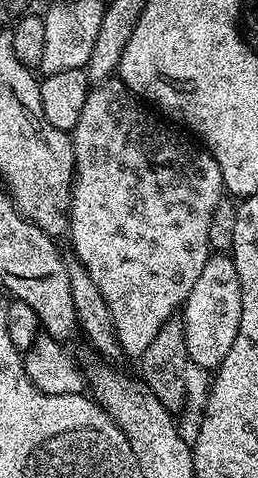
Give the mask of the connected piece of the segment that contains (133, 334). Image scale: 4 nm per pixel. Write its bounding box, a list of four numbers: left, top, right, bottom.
[69,75,223,359]

